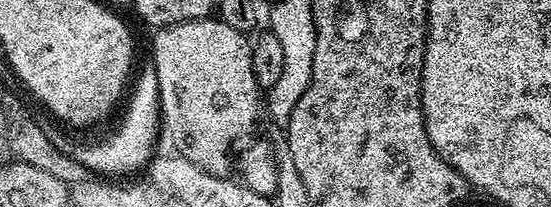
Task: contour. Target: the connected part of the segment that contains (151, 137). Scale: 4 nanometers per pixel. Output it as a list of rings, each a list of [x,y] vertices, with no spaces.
[[[146,61],[137,80],[135,77],[127,102],[126,112],[118,128],[112,134],[98,140],[78,142],[72,145],[70,145],[69,138],[60,130],[62,128],[55,123],[47,111],[33,111],[31,117],[56,148],[67,152],[91,172],[99,176],[132,176],[128,174],[136,171],[139,173],[150,162],[157,141],[160,124],[160,100],[157,70],[155,70],[153,61]]]

